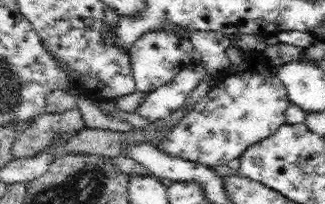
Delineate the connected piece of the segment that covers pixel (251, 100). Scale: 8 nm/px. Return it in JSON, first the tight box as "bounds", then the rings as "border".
{"bounds":[157,76,290,167],"border":[[[257,76],[251,80],[223,80],[219,86],[215,84],[193,109],[166,132],[157,149],[188,161],[195,161],[208,167],[227,165],[230,160],[239,158],[251,144],[255,144],[271,136],[280,126],[285,124],[285,112],[290,100],[285,85],[273,76]]]}

